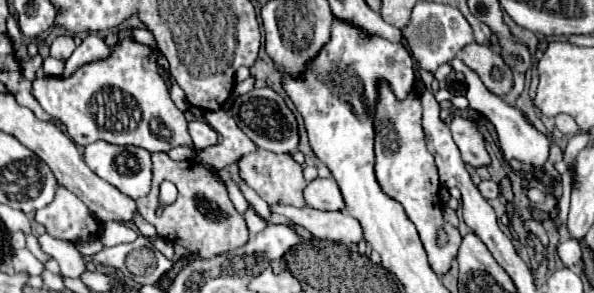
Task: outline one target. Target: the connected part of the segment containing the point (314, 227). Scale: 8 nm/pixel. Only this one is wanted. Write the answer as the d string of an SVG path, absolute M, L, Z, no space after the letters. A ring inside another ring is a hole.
M273 204L271 212L283 214L289 222L309 230L315 238L325 238L325 240L343 242L343 244L359 242L363 238L359 222L343 210L323 212L309 206L295 208L287 204Z

